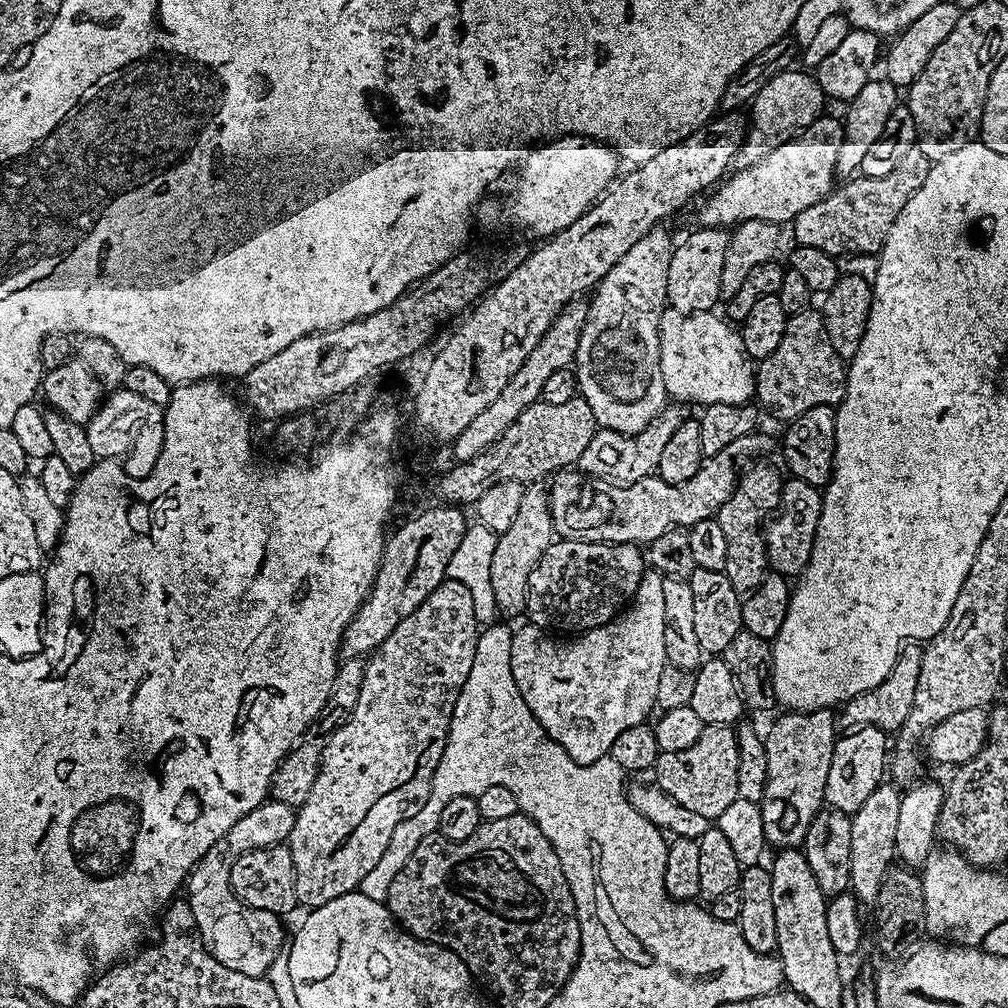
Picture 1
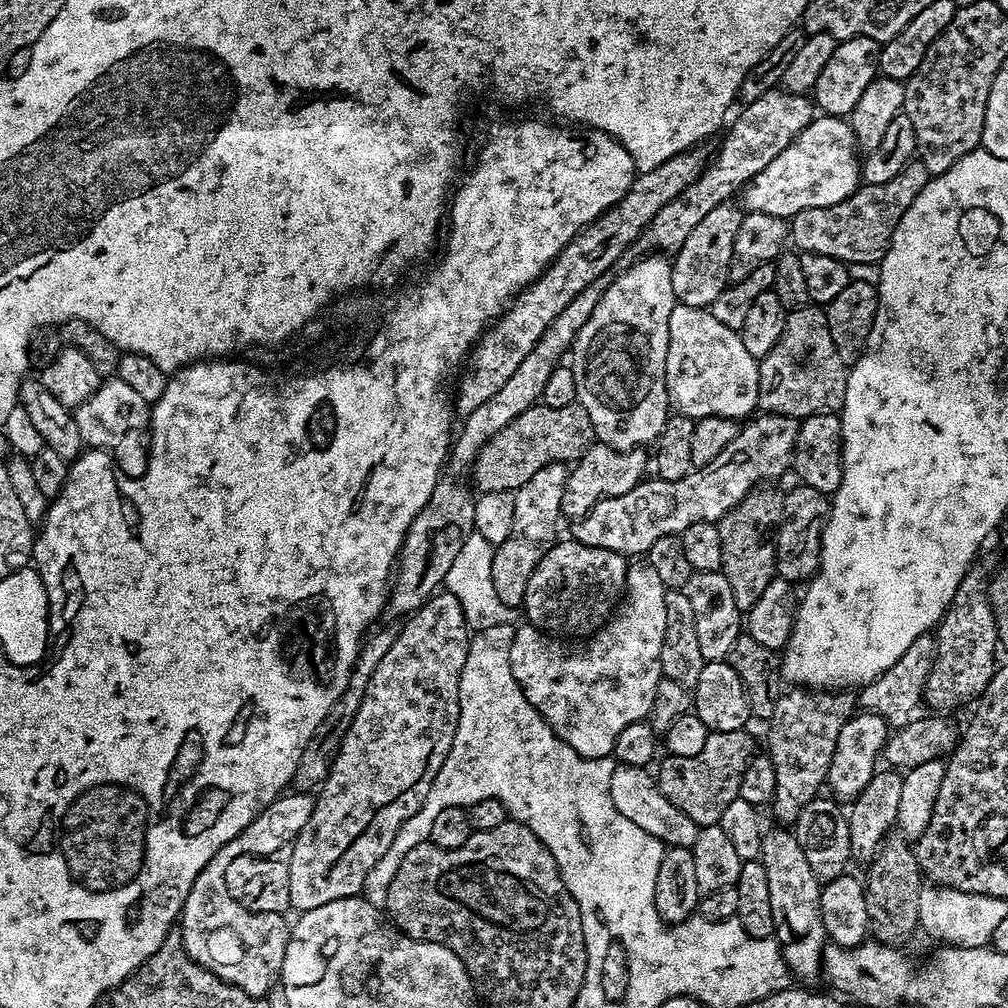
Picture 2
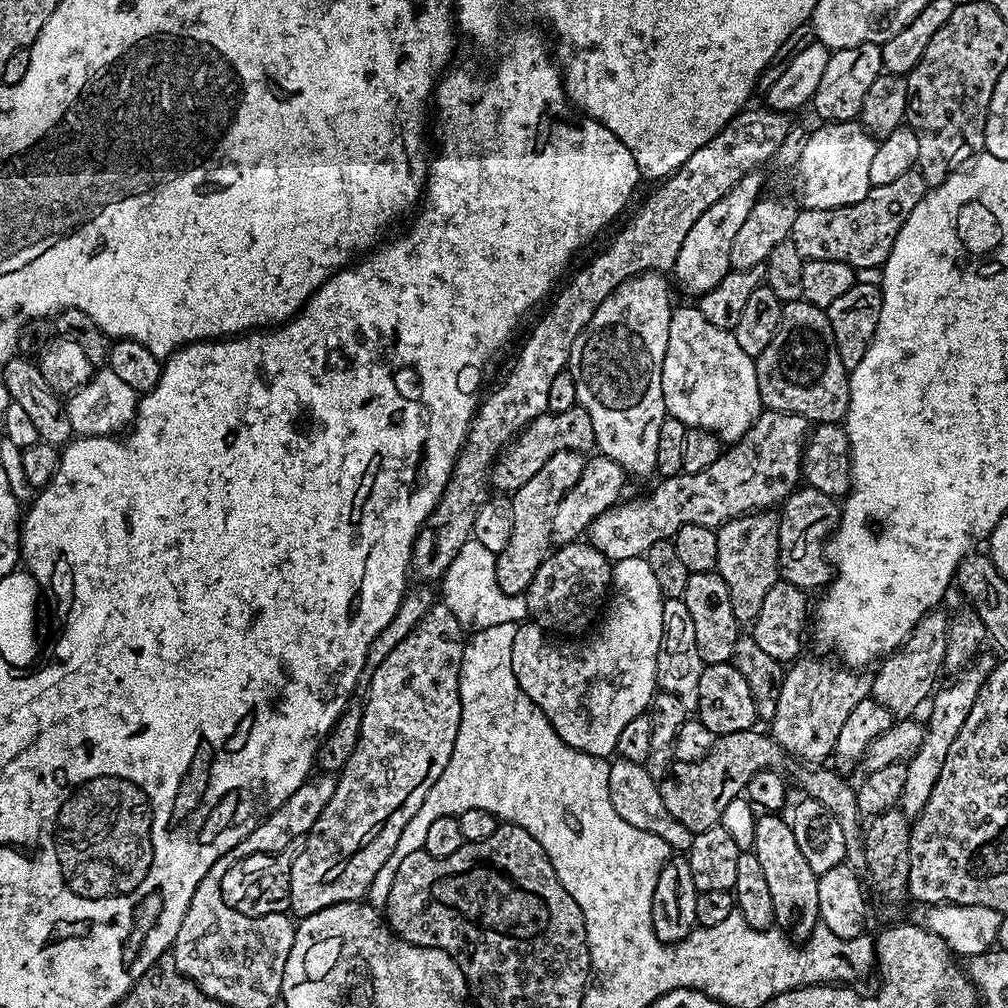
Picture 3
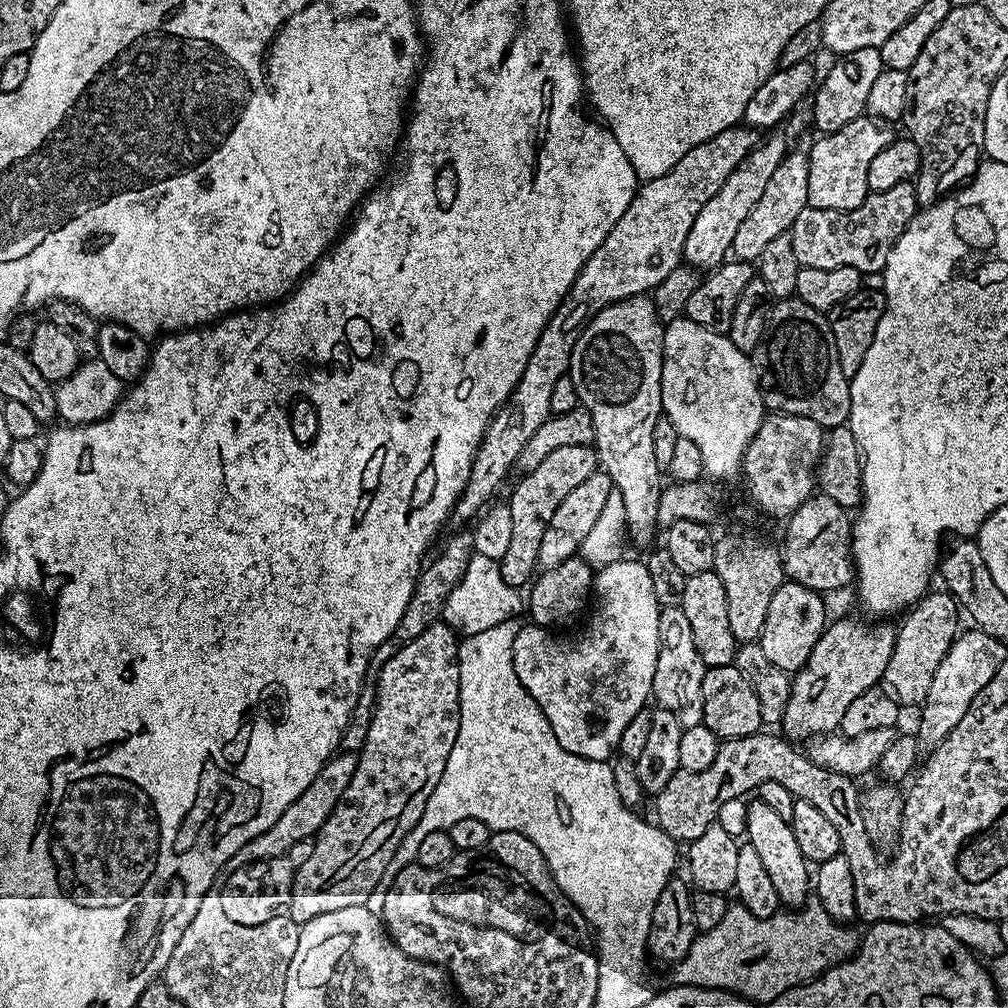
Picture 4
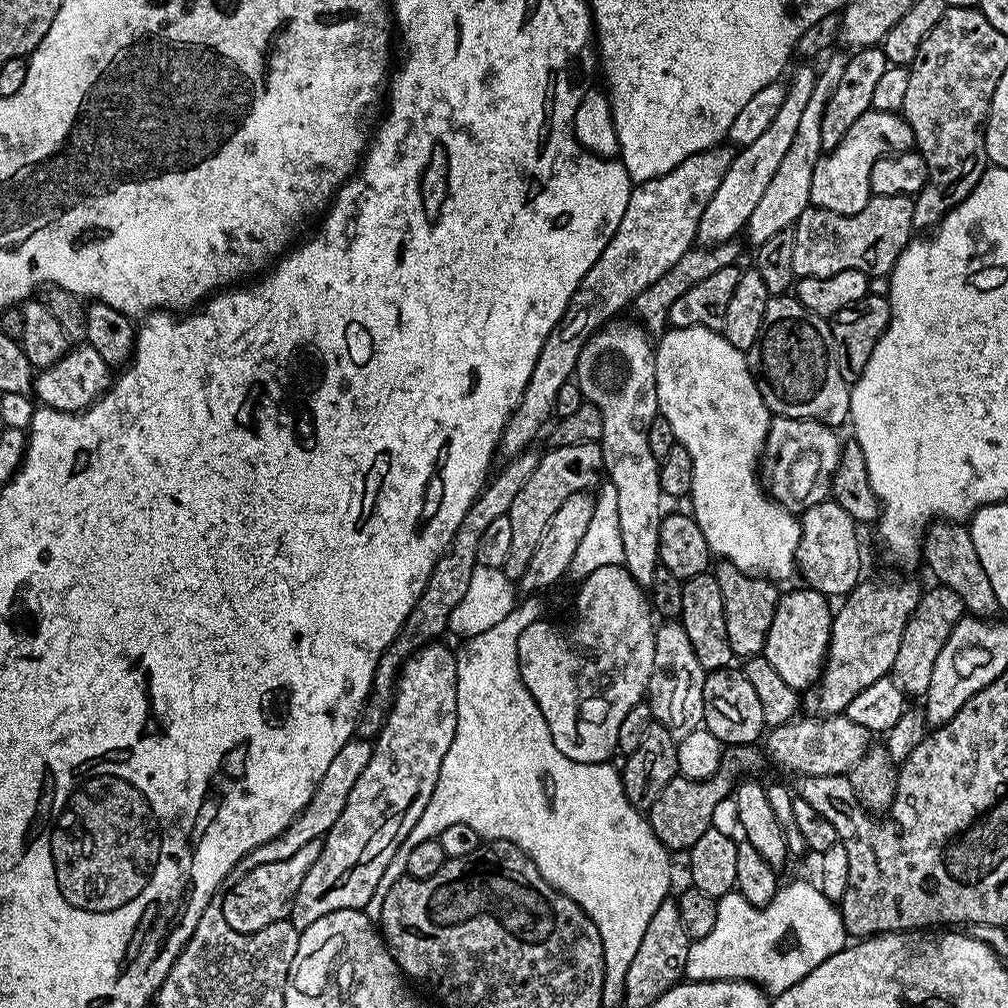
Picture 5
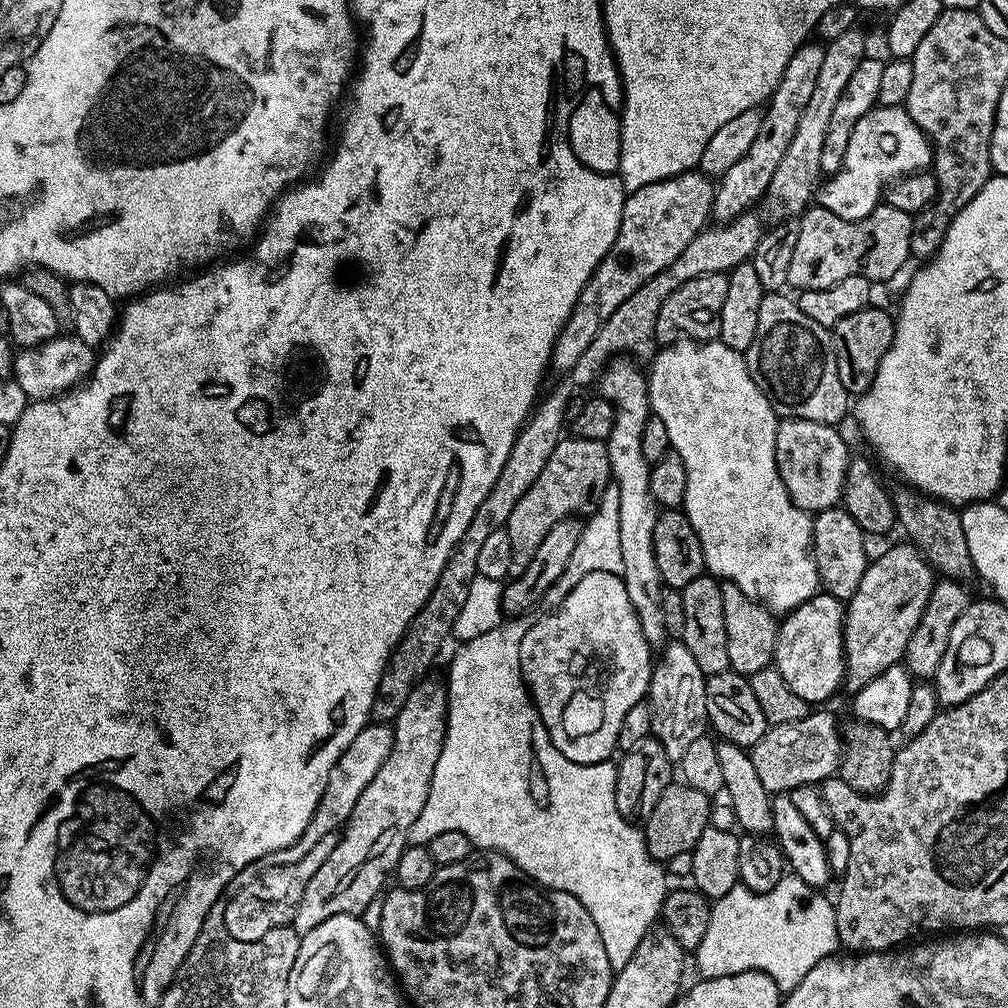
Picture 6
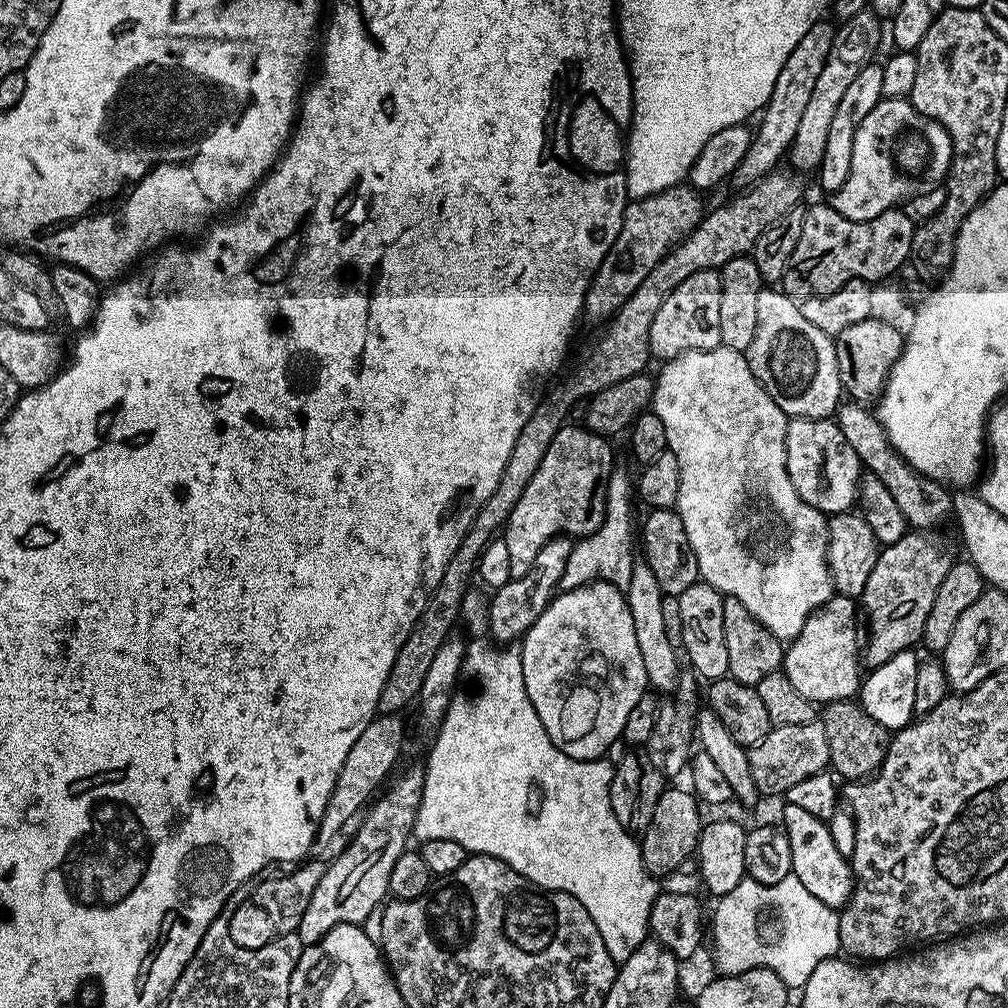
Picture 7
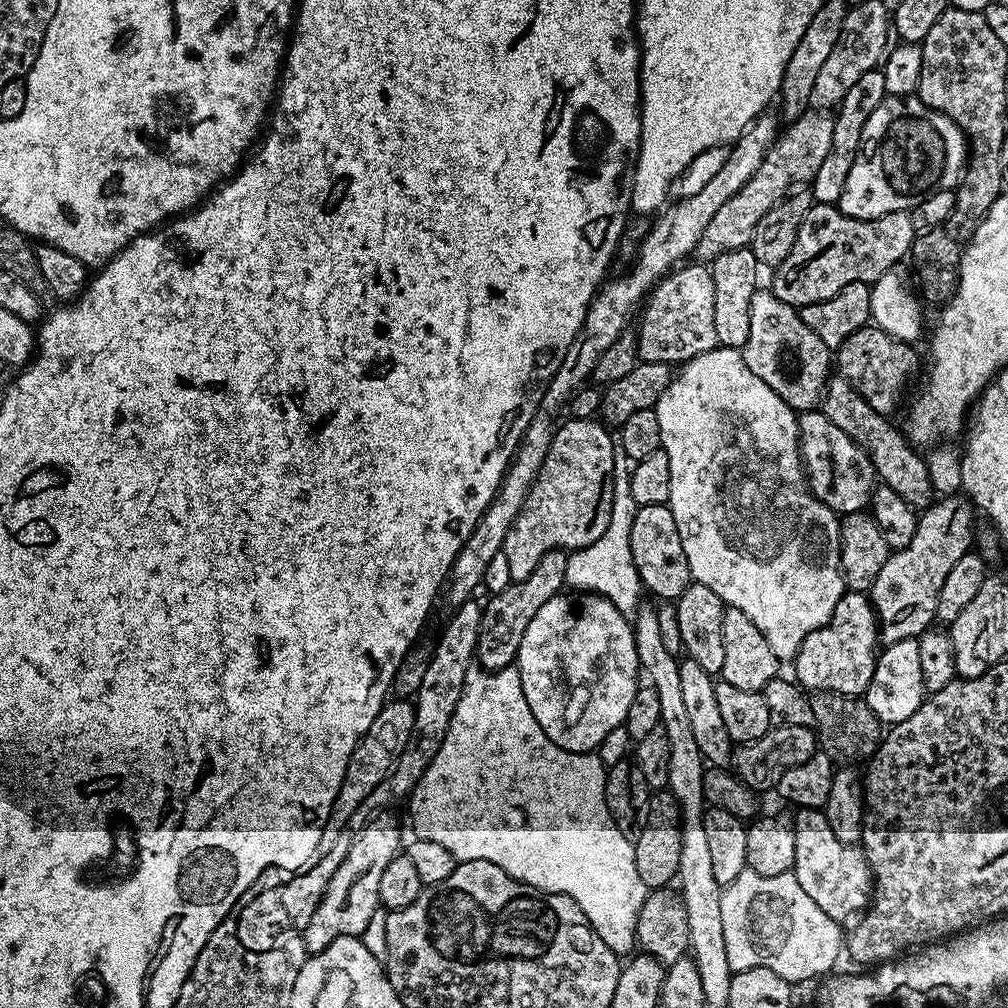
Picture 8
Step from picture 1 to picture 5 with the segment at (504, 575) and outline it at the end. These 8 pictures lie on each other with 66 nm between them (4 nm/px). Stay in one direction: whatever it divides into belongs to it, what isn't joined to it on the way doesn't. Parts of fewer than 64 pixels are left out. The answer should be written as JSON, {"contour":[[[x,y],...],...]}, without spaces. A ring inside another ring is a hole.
{"contour":[[[599,443],[556,444],[540,456],[534,474],[530,474],[507,514],[511,531],[510,554],[506,554],[503,569],[512,581],[518,582],[522,574],[526,574],[526,566],[530,566],[530,558],[534,550],[538,550],[538,542],[542,542],[542,534],[546,534],[546,526],[550,526],[550,518],[554,518],[558,506],[575,492],[595,489],[601,483],[603,472],[604,459]]]}

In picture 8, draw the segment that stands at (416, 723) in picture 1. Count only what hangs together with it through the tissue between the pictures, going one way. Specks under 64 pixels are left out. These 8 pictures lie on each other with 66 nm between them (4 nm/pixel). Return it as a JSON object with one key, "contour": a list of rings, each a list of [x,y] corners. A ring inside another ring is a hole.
{"contour":[[[373,819],[361,832],[352,837],[350,854],[342,858],[342,866],[334,870],[334,878],[330,878],[330,886],[326,886],[326,894],[318,902],[318,910],[314,910],[314,918],[302,930],[304,948],[308,953],[321,952],[334,942],[334,938],[343,936],[361,937],[366,924],[376,908],[381,907],[378,898],[378,881],[390,858],[398,855],[402,848],[400,832],[392,820]]]}

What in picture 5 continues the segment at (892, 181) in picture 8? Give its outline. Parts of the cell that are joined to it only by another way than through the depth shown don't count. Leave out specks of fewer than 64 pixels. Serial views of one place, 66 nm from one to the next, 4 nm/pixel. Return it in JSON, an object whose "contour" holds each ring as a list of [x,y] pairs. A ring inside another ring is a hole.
{"contour":[[[869,110],[846,130],[846,138],[838,142],[832,152],[821,155],[818,166],[812,168],[810,182],[811,207],[825,208],[838,214],[858,214],[862,206],[866,206],[870,190],[870,170],[883,156],[891,156],[898,152],[909,151],[914,141],[910,126],[903,115],[895,112],[877,112]]]}

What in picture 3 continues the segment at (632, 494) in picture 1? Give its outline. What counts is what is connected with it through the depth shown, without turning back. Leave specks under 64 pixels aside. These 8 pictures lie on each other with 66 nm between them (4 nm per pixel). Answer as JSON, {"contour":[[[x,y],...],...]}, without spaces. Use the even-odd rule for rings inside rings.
{"contour":[[[761,411],[760,417],[742,434],[740,440],[727,445],[720,456],[704,472],[690,474],[681,471],[679,476],[666,476],[660,485],[649,494],[645,500],[632,500],[615,504],[606,509],[588,528],[587,539],[594,547],[615,562],[622,558],[634,558],[648,553],[650,546],[659,540],[667,540],[675,536],[682,526],[697,524],[707,528],[717,529],[727,520],[733,520],[747,512],[772,510],[783,505],[785,498],[795,492],[802,480],[800,463],[804,453],[804,441],[810,431],[810,421],[805,416],[790,414],[789,412]]]}

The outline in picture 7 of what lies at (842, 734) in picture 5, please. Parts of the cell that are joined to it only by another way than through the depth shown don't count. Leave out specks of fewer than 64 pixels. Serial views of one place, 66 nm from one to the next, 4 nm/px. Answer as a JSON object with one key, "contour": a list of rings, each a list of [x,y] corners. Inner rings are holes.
{"contour":[[[819,722],[803,724],[802,726],[772,726],[758,743],[747,749],[748,762],[750,764],[750,778],[754,778],[754,786],[767,796],[779,797],[794,782],[802,782],[802,778],[808,778],[818,772],[825,771],[830,764],[830,746],[826,742],[826,730]]]}

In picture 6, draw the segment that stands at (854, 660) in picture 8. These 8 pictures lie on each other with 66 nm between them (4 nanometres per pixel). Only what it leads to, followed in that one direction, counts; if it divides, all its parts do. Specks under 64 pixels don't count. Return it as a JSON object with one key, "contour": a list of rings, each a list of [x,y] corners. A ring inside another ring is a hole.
{"contour":[[[820,590],[779,621],[776,629],[774,667],[782,679],[810,706],[820,706],[844,684],[845,605]]]}

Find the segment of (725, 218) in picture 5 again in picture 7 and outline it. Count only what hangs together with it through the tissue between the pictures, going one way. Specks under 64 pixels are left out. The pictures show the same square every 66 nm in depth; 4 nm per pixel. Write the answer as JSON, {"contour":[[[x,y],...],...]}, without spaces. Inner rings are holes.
{"contour":[[[821,18],[817,24],[810,26],[810,30],[806,30],[802,42],[798,42],[798,46],[794,46],[793,52],[790,53],[790,58],[786,58],[786,66],[782,66],[778,82],[774,82],[774,94],[770,94],[768,103],[762,109],[760,125],[755,125],[750,150],[746,150],[746,158],[742,158],[742,162],[736,167],[734,180],[737,180],[740,186],[751,185],[761,176],[775,171],[779,165],[776,163],[789,153],[794,134],[798,134],[802,113],[810,103],[810,93],[814,91],[822,66],[826,66],[830,46],[834,46],[836,30],[837,25],[831,19]]]}

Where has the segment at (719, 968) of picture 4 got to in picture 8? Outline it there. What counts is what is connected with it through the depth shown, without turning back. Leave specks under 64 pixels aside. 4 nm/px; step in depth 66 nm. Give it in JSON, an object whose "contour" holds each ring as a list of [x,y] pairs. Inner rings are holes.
{"contour":[[[744,868],[738,878],[730,886],[732,904],[730,900],[730,918],[722,922],[722,935],[726,937],[726,958],[730,958],[733,973],[751,968],[765,968],[774,970],[786,981],[812,980],[815,976],[824,978],[833,971],[836,959],[842,956],[841,925],[826,910],[818,907],[818,902],[802,890],[795,872],[763,876],[754,874],[754,870]]]}

